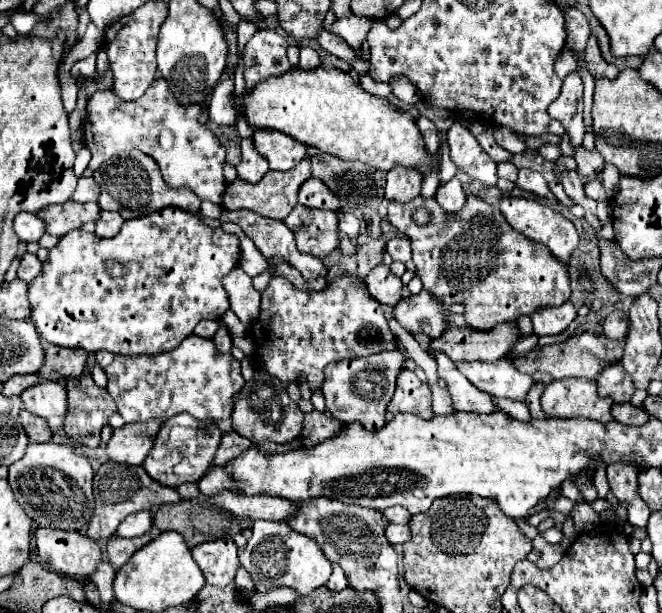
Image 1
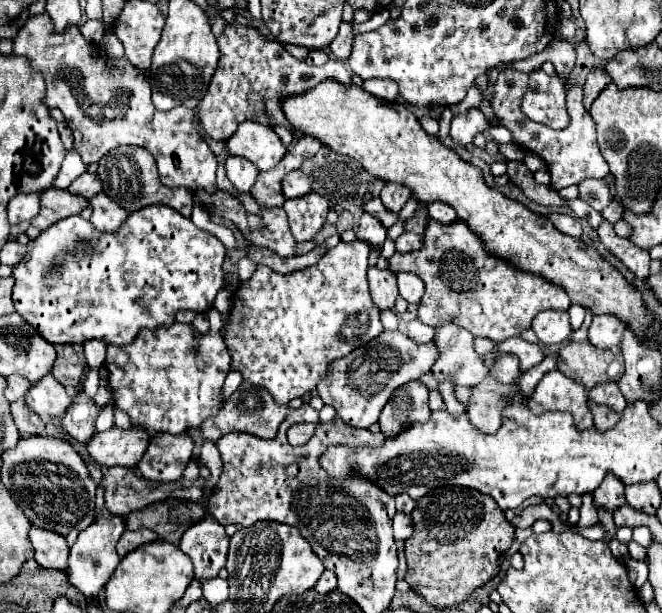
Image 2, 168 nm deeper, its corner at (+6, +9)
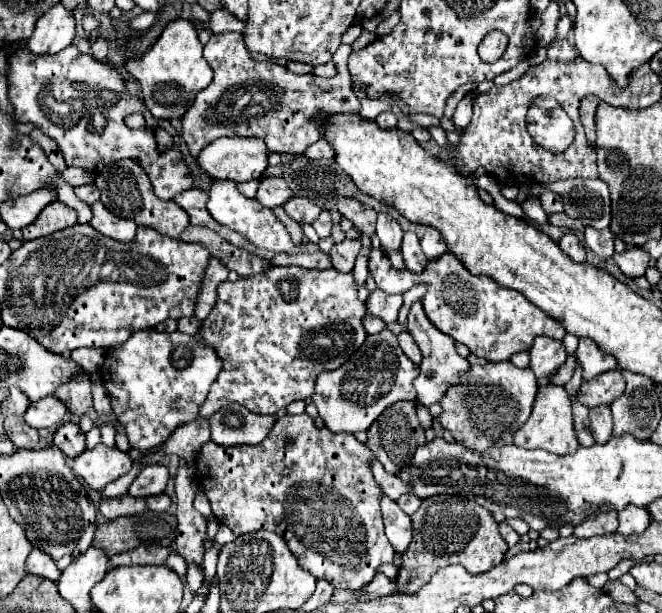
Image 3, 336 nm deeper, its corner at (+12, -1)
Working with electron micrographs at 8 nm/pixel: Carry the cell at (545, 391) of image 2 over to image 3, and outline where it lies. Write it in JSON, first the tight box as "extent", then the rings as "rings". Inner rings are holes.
{"extent":[514,384,578,456],"rings":[[[556,384],[540,386],[532,414],[530,414],[528,422],[524,424],[524,428],[520,428],[520,432],[516,432],[514,444],[520,448],[530,448],[530,450],[542,448],[542,450],[548,450],[558,456],[576,452],[578,440],[576,440],[576,432],[572,426],[572,408],[568,404],[568,394],[562,386],[556,386]]]}

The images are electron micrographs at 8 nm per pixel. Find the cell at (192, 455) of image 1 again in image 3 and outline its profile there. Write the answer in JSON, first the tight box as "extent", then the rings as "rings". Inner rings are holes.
{"extent":[128,464,168,498],"rings":[[[160,464],[154,466],[146,466],[136,480],[132,482],[128,494],[134,498],[144,498],[144,496],[154,496],[154,494],[162,494],[168,482],[168,470]]]}

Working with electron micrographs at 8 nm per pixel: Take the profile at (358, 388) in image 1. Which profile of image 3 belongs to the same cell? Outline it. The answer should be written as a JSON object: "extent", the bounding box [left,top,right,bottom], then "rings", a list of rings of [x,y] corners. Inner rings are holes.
{"extent":[312,330,418,434],"rings":[[[382,330],[378,334],[370,334],[364,344],[338,370],[322,372],[318,376],[312,402],[330,432],[354,434],[358,430],[368,430],[370,424],[394,402],[416,400],[416,390],[412,386],[412,380],[416,376],[418,366],[410,358],[406,358],[396,342],[396,336],[390,330]],[[386,368],[394,370],[394,384],[384,384],[382,374]]]}

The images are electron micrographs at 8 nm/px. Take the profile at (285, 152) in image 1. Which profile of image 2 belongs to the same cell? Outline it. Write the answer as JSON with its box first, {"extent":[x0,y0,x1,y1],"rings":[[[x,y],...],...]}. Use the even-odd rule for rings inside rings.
{"extent":[226,120,286,170],"rings":[[[252,120],[242,122],[242,126],[238,126],[226,144],[230,154],[248,158],[258,170],[274,168],[286,154],[286,146],[276,136],[276,132],[270,126]]]}

